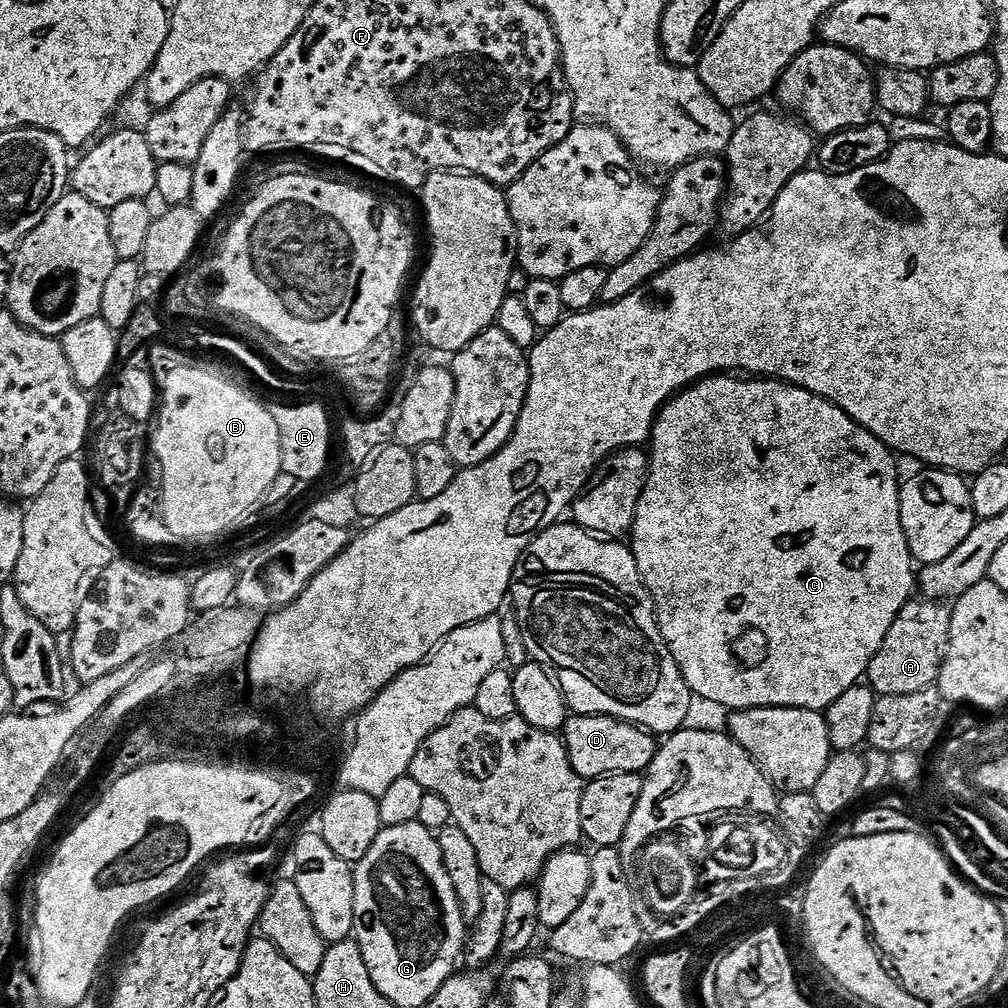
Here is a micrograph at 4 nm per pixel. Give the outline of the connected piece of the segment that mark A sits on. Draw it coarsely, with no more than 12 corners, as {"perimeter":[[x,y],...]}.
{"perimeter":[[913,598],[894,618],[867,687],[877,696],[933,687],[952,609]]}

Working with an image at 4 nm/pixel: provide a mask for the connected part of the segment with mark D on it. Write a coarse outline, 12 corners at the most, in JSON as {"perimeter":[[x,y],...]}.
{"perimeter":[[569,715],[570,766],[585,781],[647,773],[657,737],[612,716]]}

